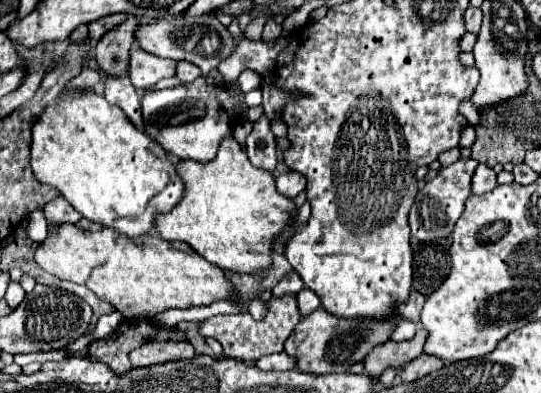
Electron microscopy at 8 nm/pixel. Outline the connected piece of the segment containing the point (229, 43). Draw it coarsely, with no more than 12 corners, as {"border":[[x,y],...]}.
{"border":[[214,16],[138,26],[142,50],[208,76],[234,52]]}

